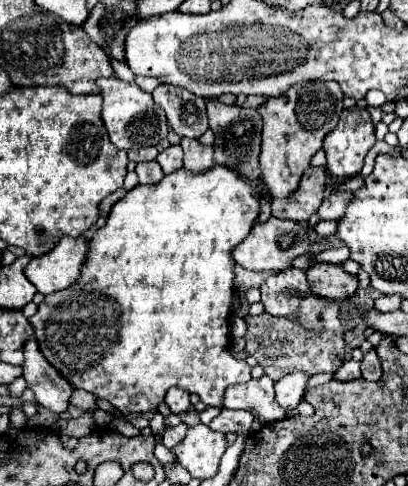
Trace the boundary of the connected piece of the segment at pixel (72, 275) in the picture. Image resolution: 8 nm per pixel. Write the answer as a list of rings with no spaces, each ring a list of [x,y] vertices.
[[[62,238],[54,250],[34,256],[24,274],[42,294],[64,290],[78,280],[86,252],[88,242],[84,238]]]

